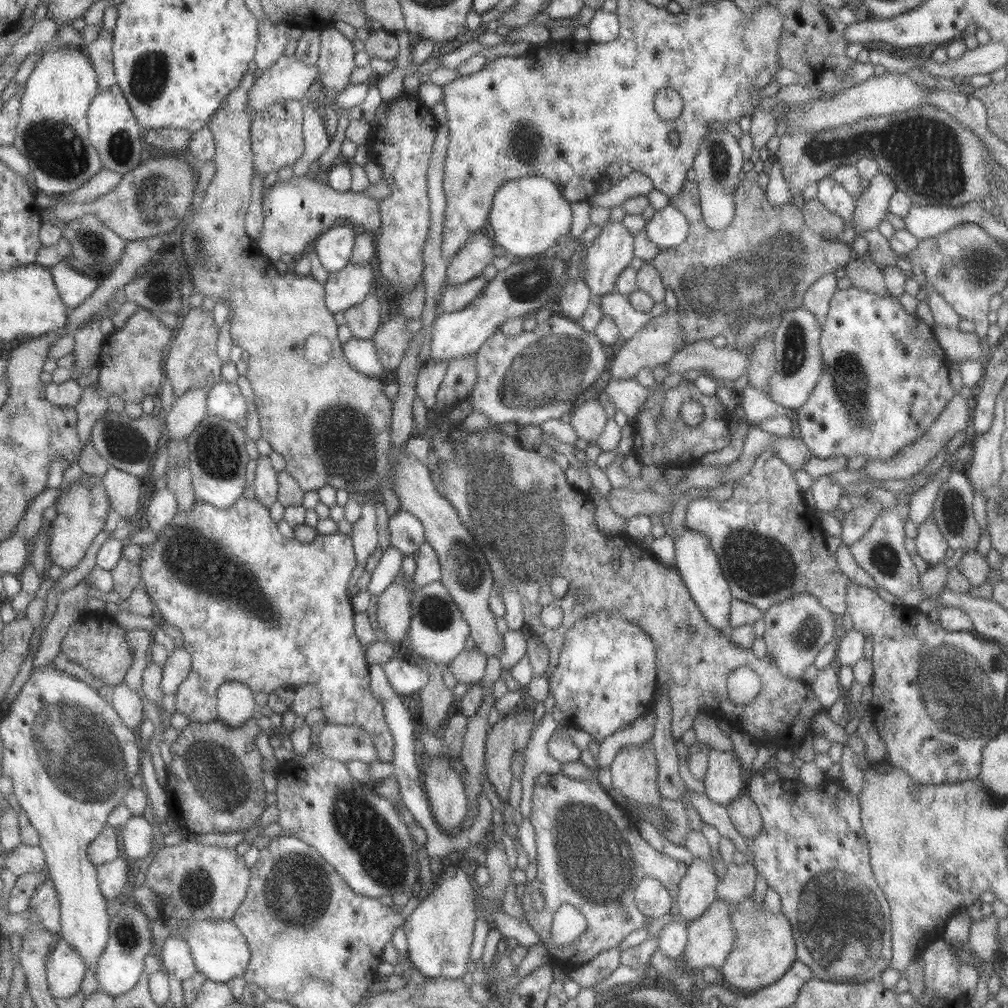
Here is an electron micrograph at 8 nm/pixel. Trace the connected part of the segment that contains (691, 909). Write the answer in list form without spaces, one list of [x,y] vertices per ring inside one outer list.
[[[693,858],[687,865],[684,878],[679,882],[674,900],[674,912],[690,923],[708,910],[709,904],[716,900],[716,887],[719,878],[710,861]]]

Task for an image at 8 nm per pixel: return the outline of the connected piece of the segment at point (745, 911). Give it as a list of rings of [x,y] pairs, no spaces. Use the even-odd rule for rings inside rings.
[[[752,895],[747,896],[731,912],[731,927],[736,934],[732,952],[718,970],[724,978],[724,986],[730,992],[754,993],[777,982],[794,962],[797,962],[796,946],[791,922],[781,912],[766,911],[765,905],[755,904]]]

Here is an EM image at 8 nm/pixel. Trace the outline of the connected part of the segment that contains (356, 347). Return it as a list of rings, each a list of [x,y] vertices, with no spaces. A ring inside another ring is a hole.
[[[352,337],[345,344],[345,352],[351,364],[361,373],[368,376],[380,377],[384,374],[384,365],[378,356],[375,339],[362,340]]]

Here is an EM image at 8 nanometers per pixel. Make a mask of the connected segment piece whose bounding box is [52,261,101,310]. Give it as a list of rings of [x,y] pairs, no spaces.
[[[68,261],[60,262],[52,270],[64,302],[71,310],[84,304],[101,285],[98,284],[98,280],[94,280],[94,278],[78,272],[76,268],[72,268]]]

